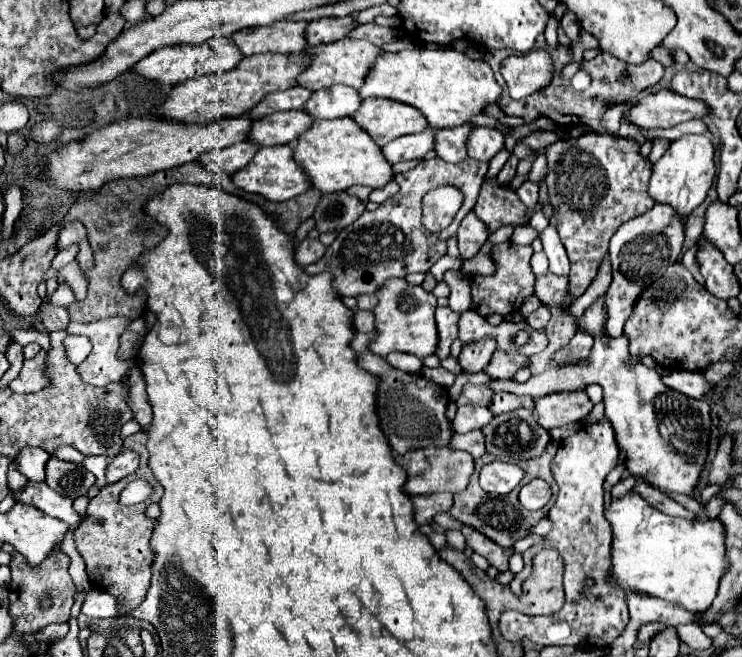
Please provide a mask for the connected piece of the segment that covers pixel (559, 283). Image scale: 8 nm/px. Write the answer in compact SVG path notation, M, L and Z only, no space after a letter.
M552 272L544 276L536 276L534 294L548 308L560 308L562 302L566 300L566 292L568 292L566 276L556 276Z

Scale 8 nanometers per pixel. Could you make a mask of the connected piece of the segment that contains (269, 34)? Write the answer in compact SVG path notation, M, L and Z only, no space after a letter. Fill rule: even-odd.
M280 20L264 28L262 26L244 28L232 34L232 42L238 46L238 50L244 56L266 54L266 52L280 52L280 54L302 52L304 48L308 48L308 44L304 44L304 24L308 22Z

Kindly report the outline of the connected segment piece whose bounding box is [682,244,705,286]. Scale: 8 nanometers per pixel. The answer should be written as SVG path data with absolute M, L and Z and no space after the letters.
M694 244L694 246L684 254L682 264L684 264L684 268L688 268L688 270L692 272L692 276L700 282L700 285L704 286L705 280L702 278L702 274L700 274L700 266L698 266L698 262L696 262L696 252L698 252L698 244Z

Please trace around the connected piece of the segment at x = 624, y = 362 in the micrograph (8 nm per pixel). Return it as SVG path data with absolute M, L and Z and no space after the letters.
M600 296L578 320L578 332L588 332L594 338L594 346L580 366L570 366L564 370L546 370L544 374L532 376L528 382L518 384L516 380L494 380L490 382L492 392L512 392L518 396L538 398L550 392L576 390L576 380L600 384L604 390L604 412L610 420L620 452L626 458L626 468L632 476L644 478L648 484L660 490L672 490L680 494L690 494L698 482L708 454L710 438L710 408L706 400L692 400L672 392L662 384L660 374L654 368L642 364L628 366L628 338L610 338L604 332L606 324L604 296Z

